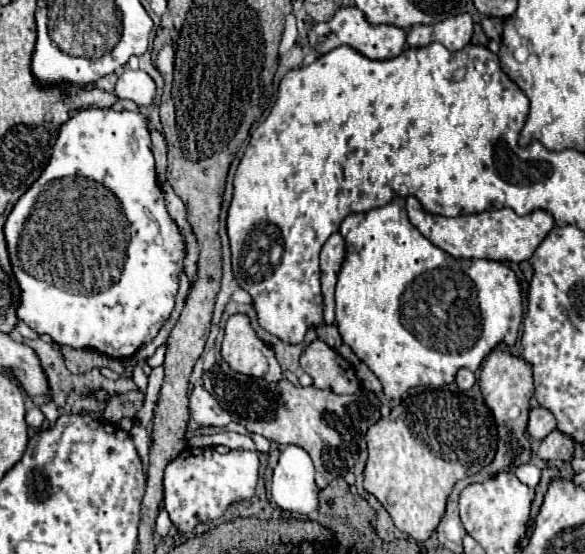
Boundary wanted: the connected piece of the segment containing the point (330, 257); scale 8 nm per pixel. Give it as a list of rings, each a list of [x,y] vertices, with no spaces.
[[[333,233],[321,249],[321,289],[325,299],[325,321],[335,323],[335,281],[345,257],[345,241],[339,233]]]

